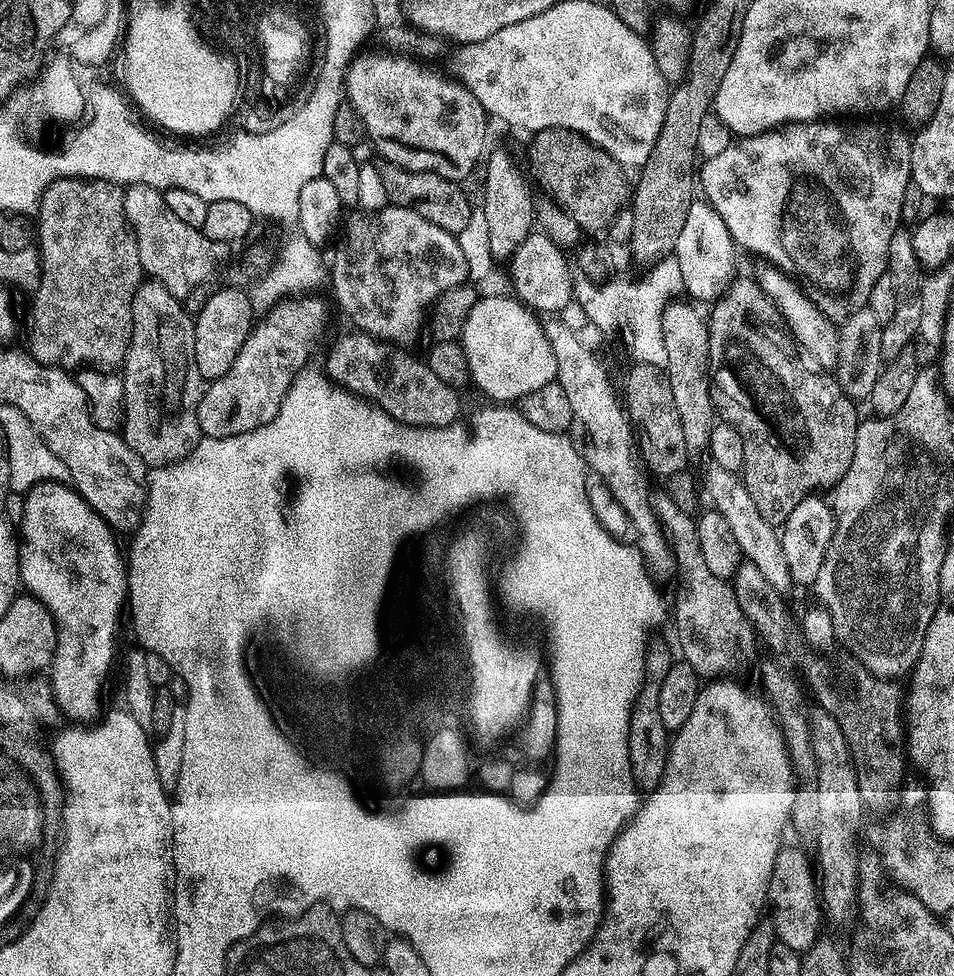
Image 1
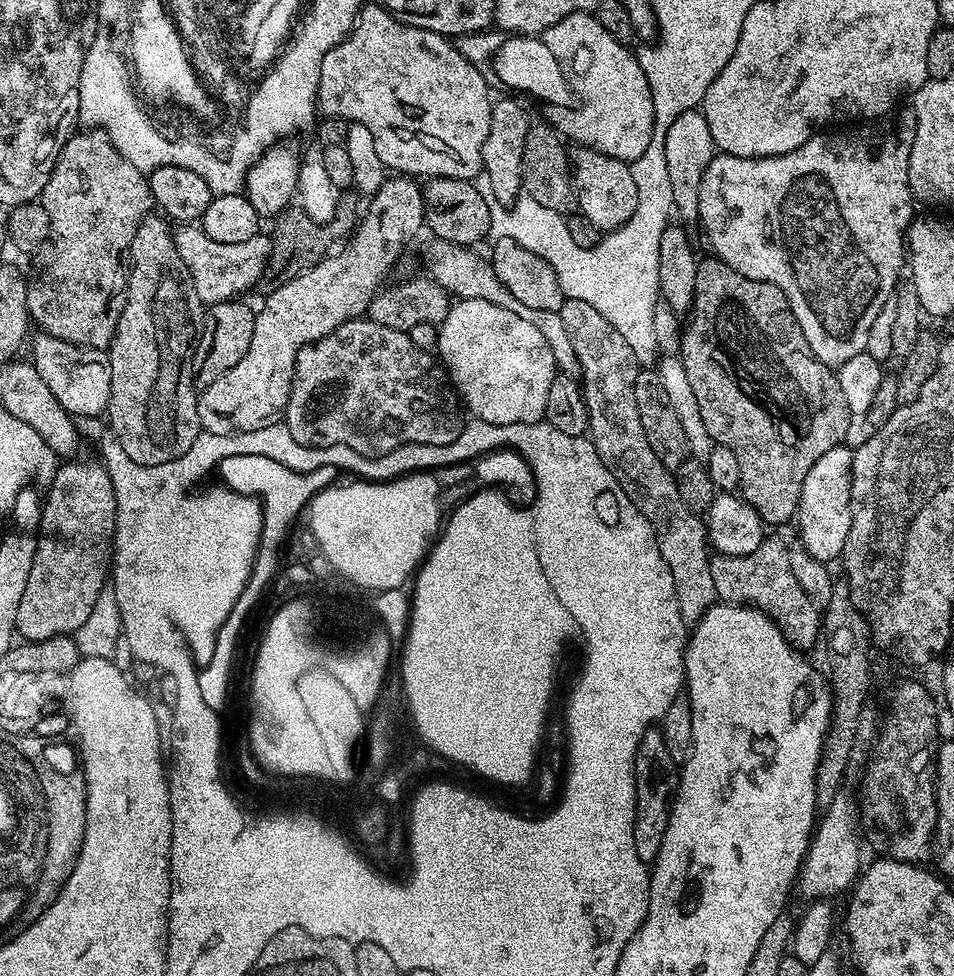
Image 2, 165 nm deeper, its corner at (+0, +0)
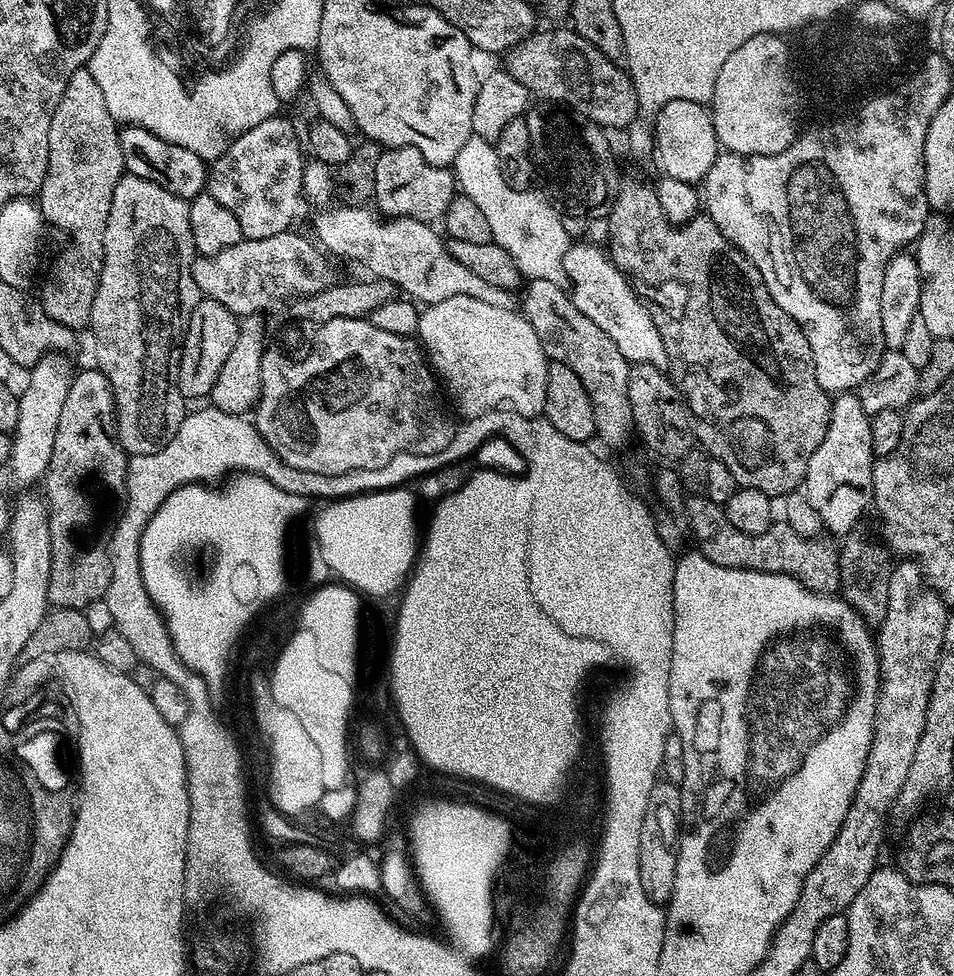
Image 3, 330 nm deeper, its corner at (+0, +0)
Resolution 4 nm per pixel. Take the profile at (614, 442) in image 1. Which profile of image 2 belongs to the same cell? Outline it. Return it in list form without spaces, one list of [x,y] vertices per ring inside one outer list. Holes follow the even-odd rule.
[[[448,240],[431,241],[431,246],[426,254],[428,262],[427,273],[429,277],[442,285],[451,295],[457,299],[480,300],[491,302],[503,309],[510,310],[512,314],[518,314],[518,318],[523,318],[525,322],[530,322],[530,326],[538,326],[542,330],[542,338],[546,338],[546,346],[550,346],[550,354],[554,354],[557,369],[564,374],[579,373],[580,363],[574,354],[574,346],[570,343],[570,336],[566,334],[566,326],[562,323],[559,312],[550,310],[534,310],[531,306],[525,306],[515,298],[510,290],[506,290],[494,273],[491,261],[476,253],[475,249],[450,243]]]

